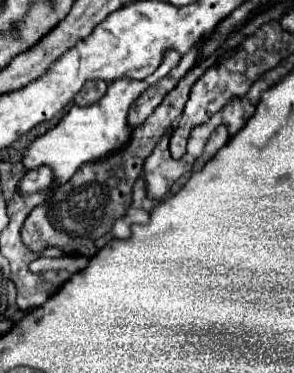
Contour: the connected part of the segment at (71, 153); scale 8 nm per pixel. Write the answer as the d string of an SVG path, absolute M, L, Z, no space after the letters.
M170 50L170 52L166 52L166 56L164 56L162 64L156 68L156 72L150 74L148 78L144 78L144 80L120 78L118 82L112 82L108 86L108 92L104 94L102 100L98 100L90 106L74 104L52 130L48 130L40 138L36 138L26 148L24 158L22 158L24 168L30 170L30 168L38 168L38 166L48 166L54 174L54 184L60 186L60 184L66 184L82 164L108 158L110 154L116 154L118 150L122 150L122 146L126 146L126 140L132 134L132 128L126 120L128 108L150 84L156 84L160 78L164 78L178 62L180 62L180 54Z

